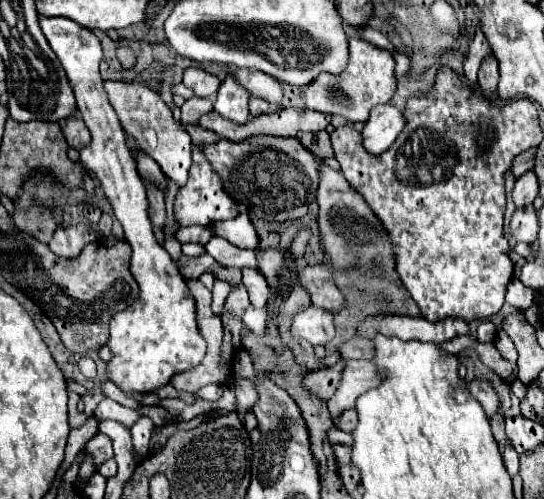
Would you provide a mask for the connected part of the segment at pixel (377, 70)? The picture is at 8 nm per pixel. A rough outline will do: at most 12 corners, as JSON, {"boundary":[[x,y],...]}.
{"boundary":[[352,37],[348,67],[304,87],[308,109],[366,121],[396,93],[396,59]]}

